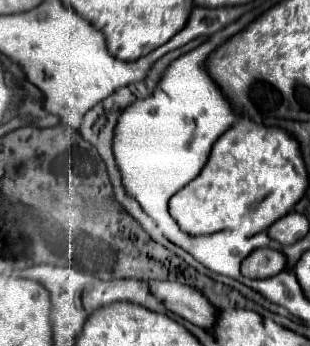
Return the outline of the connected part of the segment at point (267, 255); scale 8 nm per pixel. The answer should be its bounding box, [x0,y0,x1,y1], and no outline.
[241,248,287,278]

